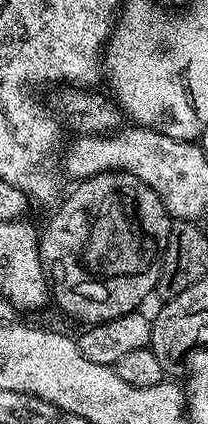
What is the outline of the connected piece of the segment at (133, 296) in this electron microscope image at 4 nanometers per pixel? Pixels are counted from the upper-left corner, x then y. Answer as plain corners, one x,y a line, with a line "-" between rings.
102,172
78,181
74,186
76,188
68,196
66,193
54,209
56,212
51,221
42,225
39,253
43,272
47,275
50,299
54,303
56,300
63,311
85,320
83,322
90,326
136,311
142,305
139,303
156,291
159,266
173,217
151,187
128,172

